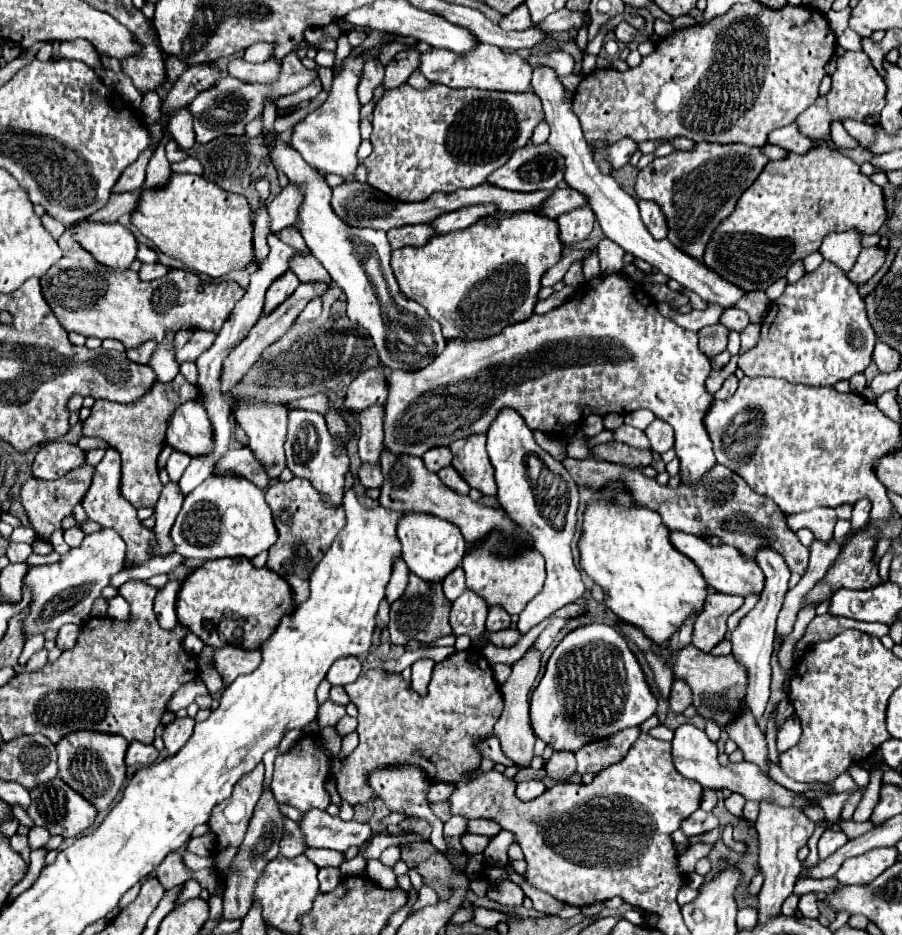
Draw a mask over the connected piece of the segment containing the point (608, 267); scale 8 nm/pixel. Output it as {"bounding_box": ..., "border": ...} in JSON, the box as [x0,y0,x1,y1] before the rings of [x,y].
{"bounding_box":[596,239,624,273],"border":[[[602,239],[596,247],[596,253],[598,253],[598,259],[600,259],[602,273],[620,273],[622,271],[624,249],[620,245],[616,245],[610,239]]]}

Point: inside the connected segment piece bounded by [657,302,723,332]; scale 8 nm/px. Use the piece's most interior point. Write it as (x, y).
(695, 320)

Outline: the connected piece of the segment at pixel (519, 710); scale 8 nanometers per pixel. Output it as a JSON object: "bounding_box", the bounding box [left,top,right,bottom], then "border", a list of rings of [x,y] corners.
{"bounding_box":[494,645,542,767],"border":[[[530,645],[528,651],[522,655],[522,659],[518,659],[514,665],[512,665],[512,673],[510,677],[506,679],[506,683],[500,687],[502,691],[502,697],[504,697],[504,711],[500,715],[500,719],[496,721],[494,725],[494,735],[500,739],[502,743],[502,751],[508,759],[512,759],[518,767],[528,767],[530,761],[532,761],[532,751],[534,751],[534,731],[530,729],[530,705],[528,705],[528,695],[530,695],[530,689],[534,687],[534,681],[536,681],[536,675],[540,671],[540,657],[542,653]]]}

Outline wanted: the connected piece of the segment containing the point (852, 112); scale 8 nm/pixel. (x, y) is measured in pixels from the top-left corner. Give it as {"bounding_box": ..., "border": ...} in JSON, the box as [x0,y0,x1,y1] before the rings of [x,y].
{"bounding_box":[796,51,886,141],"border":[[[846,51],[844,57],[838,57],[838,67],[832,75],[830,93],[824,97],[818,97],[804,113],[800,113],[796,123],[806,137],[816,141],[830,133],[832,119],[850,117],[856,121],[864,121],[868,113],[880,113],[884,107],[884,93],[886,93],[886,85],[878,75],[878,71],[872,67],[868,55],[864,51]]]}

